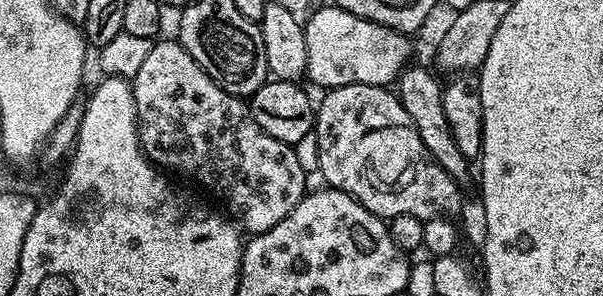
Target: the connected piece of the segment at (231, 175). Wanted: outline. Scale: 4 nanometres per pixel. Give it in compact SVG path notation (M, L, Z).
M174 38L152 42L149 57L137 69L135 78L130 80L131 92L135 98L135 112L139 126L139 144L143 152L156 167L164 172L176 171L195 183L200 183L207 191L212 191L224 203L226 214L248 236L260 235L277 221L281 221L308 194L308 172L303 170L303 163L297 157L295 147L290 143L277 141L269 137L257 121L253 121L251 108L238 95L231 95L193 57L183 44Z

